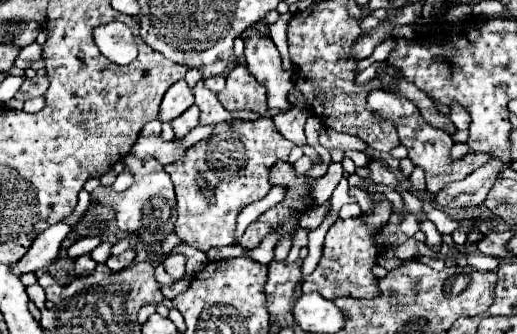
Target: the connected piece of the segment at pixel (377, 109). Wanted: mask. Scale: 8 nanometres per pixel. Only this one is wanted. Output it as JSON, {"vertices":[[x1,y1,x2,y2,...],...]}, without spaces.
{"vertices":[[373,90,367,96,367,106,373,110,373,114,379,114,379,118,383,120,393,120,397,134,399,134,399,142,409,150,409,158,415,166,425,170,425,180,427,180,427,192,429,194,439,194,439,190,453,180,463,180,467,178,467,174,471,174,473,170,477,170,477,166,483,166,491,156,489,154,469,154,465,158,459,160,451,160,451,146,453,142,447,140,447,134,443,130,437,130,433,126,429,126,419,110,415,108,413,102,409,102,407,98,401,98,393,92,385,92,385,90]]}

